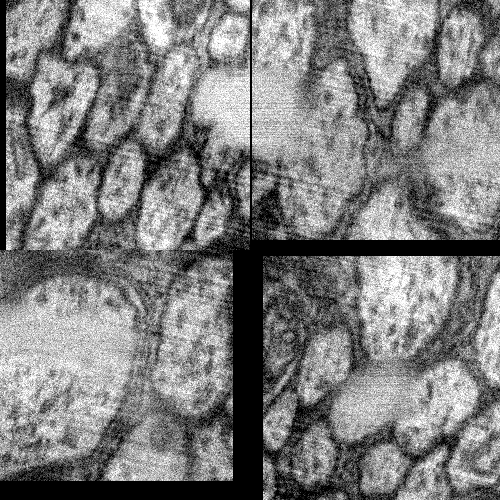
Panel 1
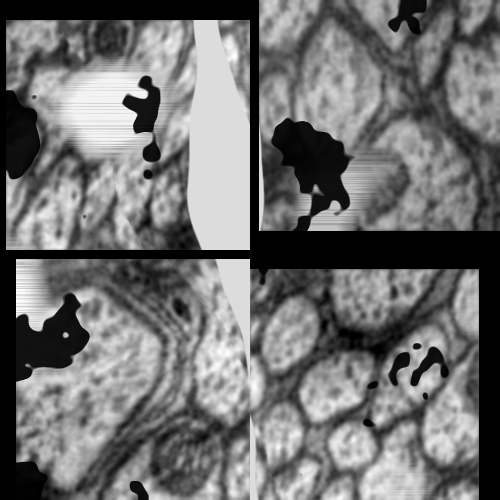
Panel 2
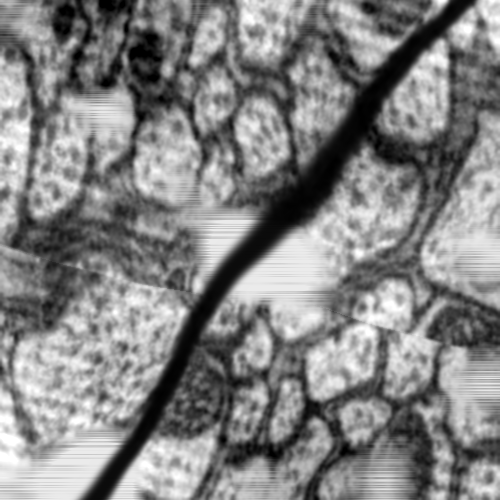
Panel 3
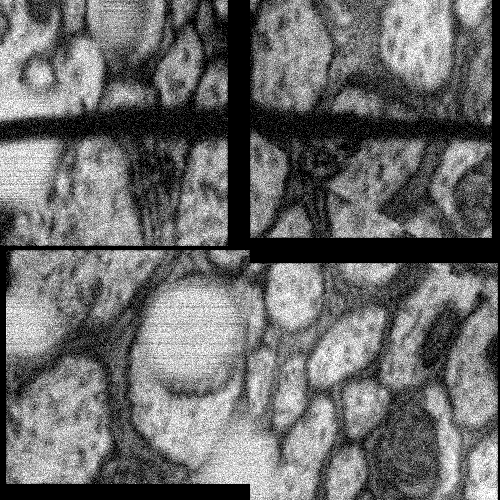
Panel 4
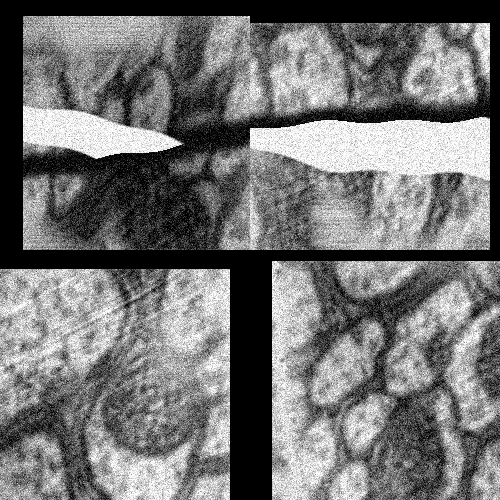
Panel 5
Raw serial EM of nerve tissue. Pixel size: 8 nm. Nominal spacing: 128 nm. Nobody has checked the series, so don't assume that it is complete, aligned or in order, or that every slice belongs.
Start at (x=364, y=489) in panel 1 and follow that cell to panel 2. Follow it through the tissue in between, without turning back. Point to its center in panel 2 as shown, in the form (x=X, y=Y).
(x=353, y=446)

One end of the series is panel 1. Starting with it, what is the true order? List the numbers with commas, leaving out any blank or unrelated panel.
1, 2, 3, 5, 4

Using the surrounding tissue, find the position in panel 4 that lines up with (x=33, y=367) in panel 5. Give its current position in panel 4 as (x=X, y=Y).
(x=75, y=309)

